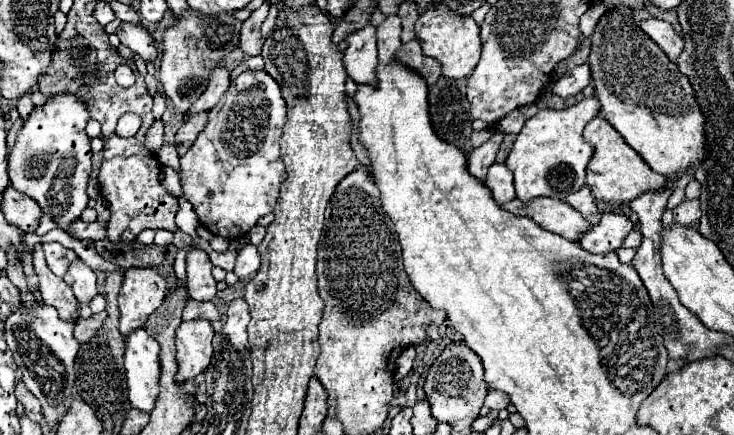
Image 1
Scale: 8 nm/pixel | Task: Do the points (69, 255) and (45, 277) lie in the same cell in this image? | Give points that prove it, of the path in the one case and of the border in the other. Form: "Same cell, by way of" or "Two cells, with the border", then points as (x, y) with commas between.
Two cells, with the border (43, 244), (44, 257), (47, 266), (49, 267), (49, 270), (53, 272), (55, 276), (58, 276), (59, 278), (63, 279)

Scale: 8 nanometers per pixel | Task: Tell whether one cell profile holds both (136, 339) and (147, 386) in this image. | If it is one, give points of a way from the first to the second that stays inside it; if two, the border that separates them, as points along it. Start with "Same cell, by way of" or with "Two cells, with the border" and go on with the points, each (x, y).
Same cell, by way of (146, 364)

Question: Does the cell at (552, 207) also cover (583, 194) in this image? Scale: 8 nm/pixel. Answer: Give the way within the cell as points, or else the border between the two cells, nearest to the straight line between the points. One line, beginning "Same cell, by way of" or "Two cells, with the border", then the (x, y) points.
Two cells, with the border (566, 200), (569, 204), (571, 204), (573, 208), (576, 208), (579, 212), (582, 212), (582, 215), (587, 219), (587, 222), (590, 224), (590, 227)

